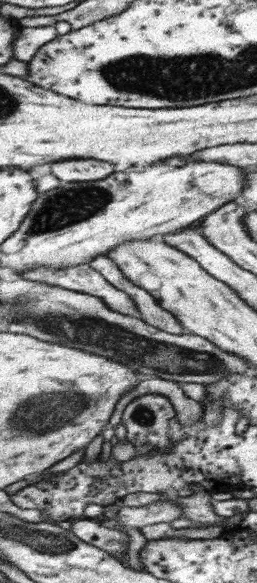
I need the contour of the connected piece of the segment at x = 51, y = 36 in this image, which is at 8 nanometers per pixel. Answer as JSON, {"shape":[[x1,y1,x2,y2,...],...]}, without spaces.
{"shape":[[54,25,50,27,23,28,16,38,16,60,30,63,40,49,59,37]]}

